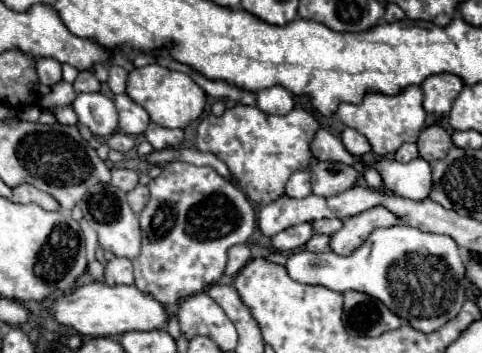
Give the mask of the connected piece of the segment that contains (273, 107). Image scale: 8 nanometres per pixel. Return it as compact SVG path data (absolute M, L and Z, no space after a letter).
M278 85L258 91L256 101L258 101L258 109L272 113L272 115L288 115L288 111L294 109L292 93L286 91L284 87L278 87Z

